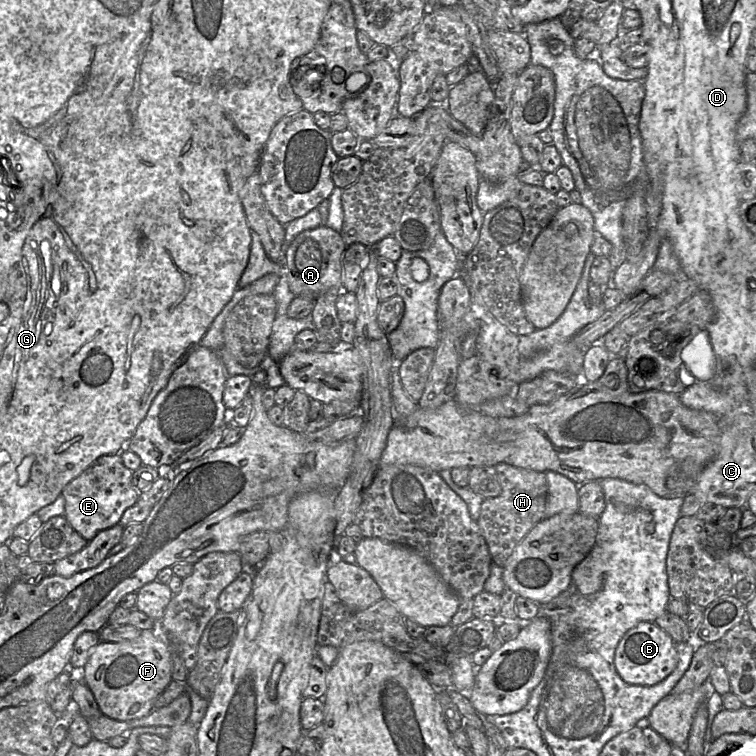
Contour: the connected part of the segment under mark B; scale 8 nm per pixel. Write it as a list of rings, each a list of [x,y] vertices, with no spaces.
[[[641,622],[620,640],[614,665],[621,679],[632,686],[652,687],[666,681],[676,670],[677,653],[671,638],[656,623]]]

